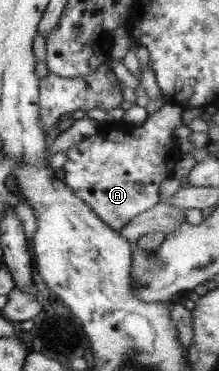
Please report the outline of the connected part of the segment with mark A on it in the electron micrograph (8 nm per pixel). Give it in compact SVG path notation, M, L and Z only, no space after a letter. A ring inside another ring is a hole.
M172 103L150 115L141 126L121 125L107 136L93 135L65 151L67 160L63 181L97 217L115 231L121 231L130 219L151 210L160 203L159 183L172 177L173 166L183 152L172 136L175 128L183 126L181 114L186 109Z

